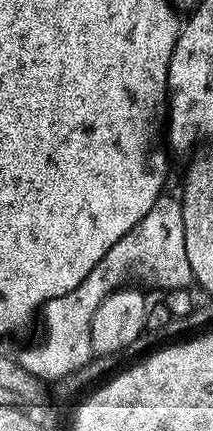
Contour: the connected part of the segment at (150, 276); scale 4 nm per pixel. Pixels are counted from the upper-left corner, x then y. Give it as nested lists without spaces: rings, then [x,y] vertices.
[[[177,197],[158,198],[156,204],[148,208],[148,216],[144,216],[140,224],[132,228],[132,232],[120,236],[120,240],[116,240],[116,244],[104,252],[100,264],[96,264],[96,268],[92,268],[92,272],[88,272],[88,276],[84,276],[84,280],[72,288],[72,292],[64,292],[64,296],[46,301],[40,311],[42,339],[35,346],[24,347],[16,354],[16,361],[29,374],[46,384],[55,384],[68,372],[88,364],[95,355],[92,348],[92,316],[96,316],[96,308],[104,304],[109,294],[130,283],[143,287],[159,286],[162,292],[195,285],[192,267],[188,265],[188,251],[184,249],[182,203]]]

